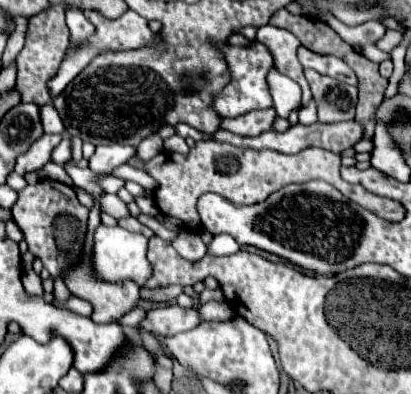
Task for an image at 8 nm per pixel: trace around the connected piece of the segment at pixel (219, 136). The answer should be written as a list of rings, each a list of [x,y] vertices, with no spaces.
[[[314,122],[310,126],[304,124],[296,124],[292,128],[288,128],[286,132],[262,132],[258,136],[238,136],[230,130],[216,130],[214,134],[208,134],[212,140],[216,142],[228,142],[232,146],[240,146],[240,148],[252,148],[252,150],[276,150],[282,154],[296,154],[308,146],[318,146],[318,148],[326,148],[334,154],[342,152],[344,148],[352,148],[360,138],[362,138],[362,126],[358,122],[336,122],[336,124],[322,124],[322,122]]]

